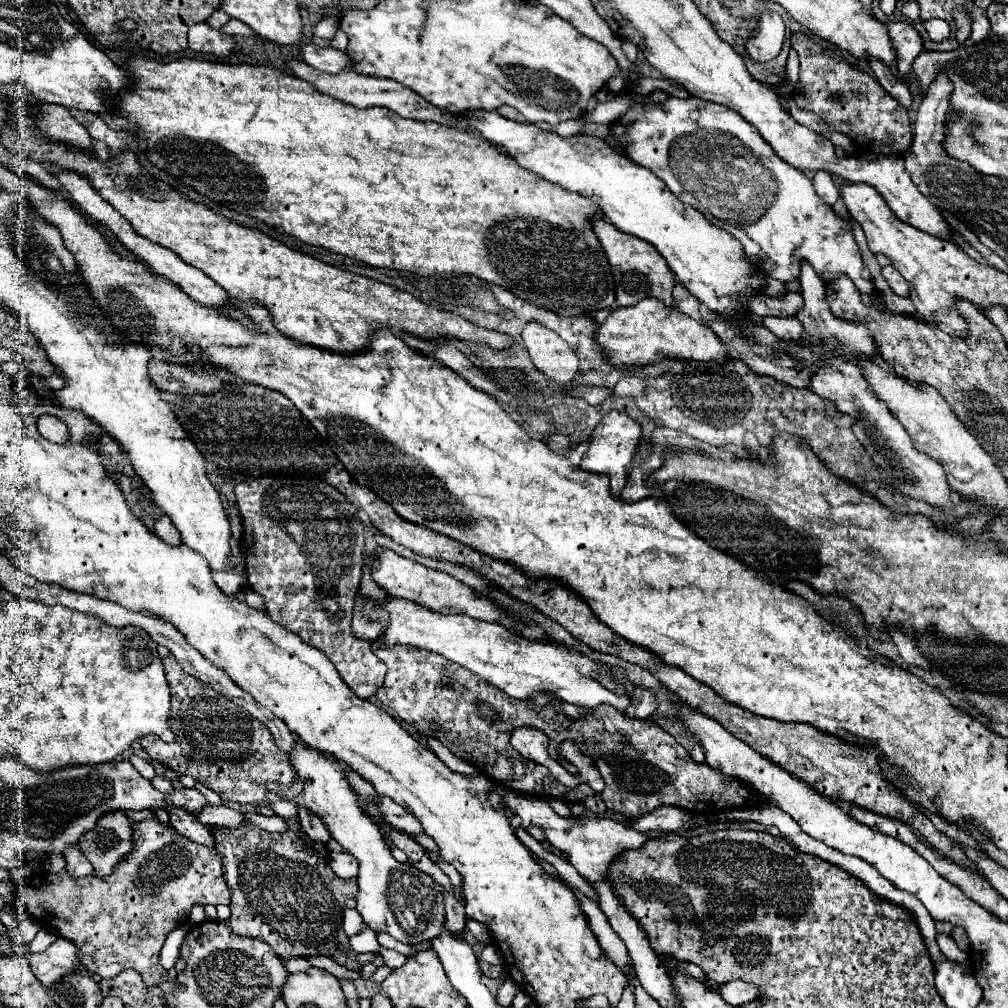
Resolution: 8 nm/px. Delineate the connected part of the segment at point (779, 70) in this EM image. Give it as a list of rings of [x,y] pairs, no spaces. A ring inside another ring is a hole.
[[[784,45],[784,49],[780,51],[780,55],[768,63],[756,63],[752,59],[746,57],[746,67],[752,73],[754,79],[758,79],[760,83],[766,85],[780,85],[782,81],[786,81],[786,59],[788,59],[788,51],[790,47]]]

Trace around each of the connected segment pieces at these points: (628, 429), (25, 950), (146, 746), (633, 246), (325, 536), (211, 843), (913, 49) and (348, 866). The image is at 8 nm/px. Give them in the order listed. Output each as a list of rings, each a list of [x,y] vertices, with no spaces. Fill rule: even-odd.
[[[616,409],[606,413],[602,421],[598,423],[598,427],[592,431],[592,439],[588,443],[588,451],[580,463],[580,469],[592,471],[592,473],[606,473],[610,477],[610,491],[614,497],[618,497],[620,491],[624,489],[624,483],[630,471],[630,461],[640,437],[642,437],[640,425],[634,423],[626,413],[616,411]]]
[[[58,937],[42,953],[30,953],[30,945],[18,939],[14,939],[12,945],[18,955],[26,955],[30,959],[34,977],[48,989],[52,989],[52,985],[56,985],[60,979],[84,969],[80,963],[80,949],[74,947],[74,943],[68,943],[64,937]]]
[[[174,655],[162,659],[166,679],[172,693],[170,727],[176,739],[164,743],[156,737],[140,739],[142,749],[158,763],[170,765],[178,775],[190,775],[198,783],[204,783],[216,791],[224,801],[268,805],[268,785],[290,785],[296,779],[296,771],[288,763],[288,755],[276,747],[274,737],[266,725],[254,719],[250,713],[240,711],[224,695],[216,693],[210,685],[188,675]]]
[[[592,217],[590,223],[592,223],[596,237],[600,239],[600,245],[608,257],[610,267],[612,267],[612,275],[618,283],[616,307],[628,307],[628,305],[638,303],[640,299],[646,299],[646,297],[656,297],[656,299],[664,301],[666,305],[672,305],[674,277],[672,277],[672,271],[668,269],[668,265],[664,263],[662,255],[650,243],[644,243],[642,239],[636,239],[628,233],[618,231],[616,227],[612,227],[610,223],[606,223],[600,217]]]
[[[260,477],[260,479],[252,479],[246,483],[238,483],[234,487],[236,493],[236,503],[244,521],[244,535],[242,535],[242,553],[244,553],[244,561],[246,561],[246,579],[252,591],[260,593],[264,597],[264,607],[266,613],[272,621],[280,623],[282,627],[286,627],[288,631],[296,633],[304,643],[320,649],[338,669],[340,677],[344,679],[344,683],[360,697],[360,699],[370,699],[376,689],[384,683],[384,675],[386,675],[386,665],[372,653],[372,645],[370,641],[360,641],[352,635],[350,631],[350,621],[352,621],[352,607],[354,607],[354,599],[360,587],[360,577],[362,577],[362,565],[364,565],[364,533],[366,533],[366,523],[362,519],[362,513],[348,503],[348,499],[344,495],[340,495],[334,487],[322,483],[322,481],[310,481],[310,479],[274,479],[274,477]]]
[[[172,807],[170,809],[170,825],[184,837],[192,839],[194,843],[206,845],[206,847],[216,847],[216,841],[212,839],[212,831],[202,825],[196,817],[192,817],[188,811],[184,811],[182,807]]]
[[[888,21],[886,29],[892,37],[892,47],[896,51],[896,67],[898,71],[902,71],[902,75],[910,75],[912,63],[918,57],[918,53],[922,51],[922,41],[918,31],[906,23],[906,21]]]
[[[330,853],[328,865],[342,879],[350,879],[350,877],[358,875],[358,861],[348,853]]]

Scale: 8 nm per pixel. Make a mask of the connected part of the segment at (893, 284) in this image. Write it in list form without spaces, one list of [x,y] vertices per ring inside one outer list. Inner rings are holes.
[[[892,265],[882,267],[882,275],[884,275],[884,279],[886,279],[888,285],[890,285],[890,289],[892,289],[896,295],[908,297],[908,283],[906,283],[906,279],[904,279]]]

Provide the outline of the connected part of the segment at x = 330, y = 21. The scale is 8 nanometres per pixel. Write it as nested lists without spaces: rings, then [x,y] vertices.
[[[324,15],[324,17],[316,23],[316,27],[314,27],[314,35],[316,35],[316,37],[324,37],[324,39],[332,39],[334,33],[336,33],[336,29],[338,29],[338,17],[334,17],[334,15]]]

